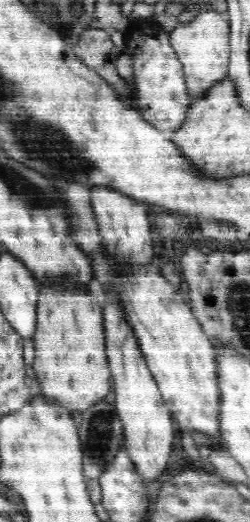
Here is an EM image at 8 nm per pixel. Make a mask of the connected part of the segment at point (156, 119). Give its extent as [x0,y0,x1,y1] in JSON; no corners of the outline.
[124,18,192,134]

